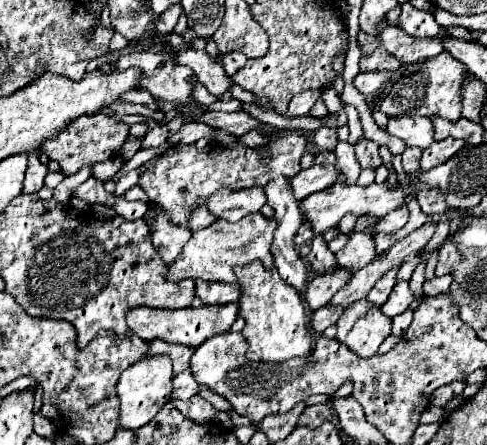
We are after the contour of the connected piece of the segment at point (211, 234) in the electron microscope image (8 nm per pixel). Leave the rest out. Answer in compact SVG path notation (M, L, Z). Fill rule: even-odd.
M251 213L249 217L243 217L237 223L229 223L229 221L215 221L213 225L209 225L207 229L201 229L197 233L191 235L191 239L187 241L187 245L183 247L183 251L179 253L177 261L171 263L171 267L167 267L167 281L181 281L181 279L203 279L203 281L219 281L219 283L235 283L235 273L233 267L235 265L247 265L255 259L261 259L261 263L265 267L271 267L273 263L273 255L269 251L271 241L273 241L273 231L277 229L275 219L265 219L261 213Z

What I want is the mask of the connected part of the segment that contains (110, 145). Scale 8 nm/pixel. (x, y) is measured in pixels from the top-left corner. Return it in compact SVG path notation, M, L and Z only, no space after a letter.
M97 113L91 117L83 115L71 121L71 125L63 129L63 133L55 135L51 141L45 141L43 151L47 153L49 159L55 159L61 165L61 171L65 175L73 175L79 169L83 169L85 165L93 165L93 163L99 163L99 161L105 161L117 155L127 135L129 135L129 127L125 123L115 121L109 113Z

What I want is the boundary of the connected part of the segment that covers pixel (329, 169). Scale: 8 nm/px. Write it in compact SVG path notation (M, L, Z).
M323 151L317 155L313 167L297 173L289 183L291 183L295 199L301 201L303 197L323 191L329 185L333 185L337 181L337 177L339 177L339 171L335 169L335 153Z

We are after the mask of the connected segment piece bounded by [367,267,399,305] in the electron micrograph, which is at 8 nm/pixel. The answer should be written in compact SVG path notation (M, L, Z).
M399 267L389 269L389 271L375 283L375 287L373 287L373 289L369 291L369 295L367 295L367 299L369 299L371 303L383 305L383 303L389 299L391 289L393 289L395 283L397 283L397 271L399 271Z

